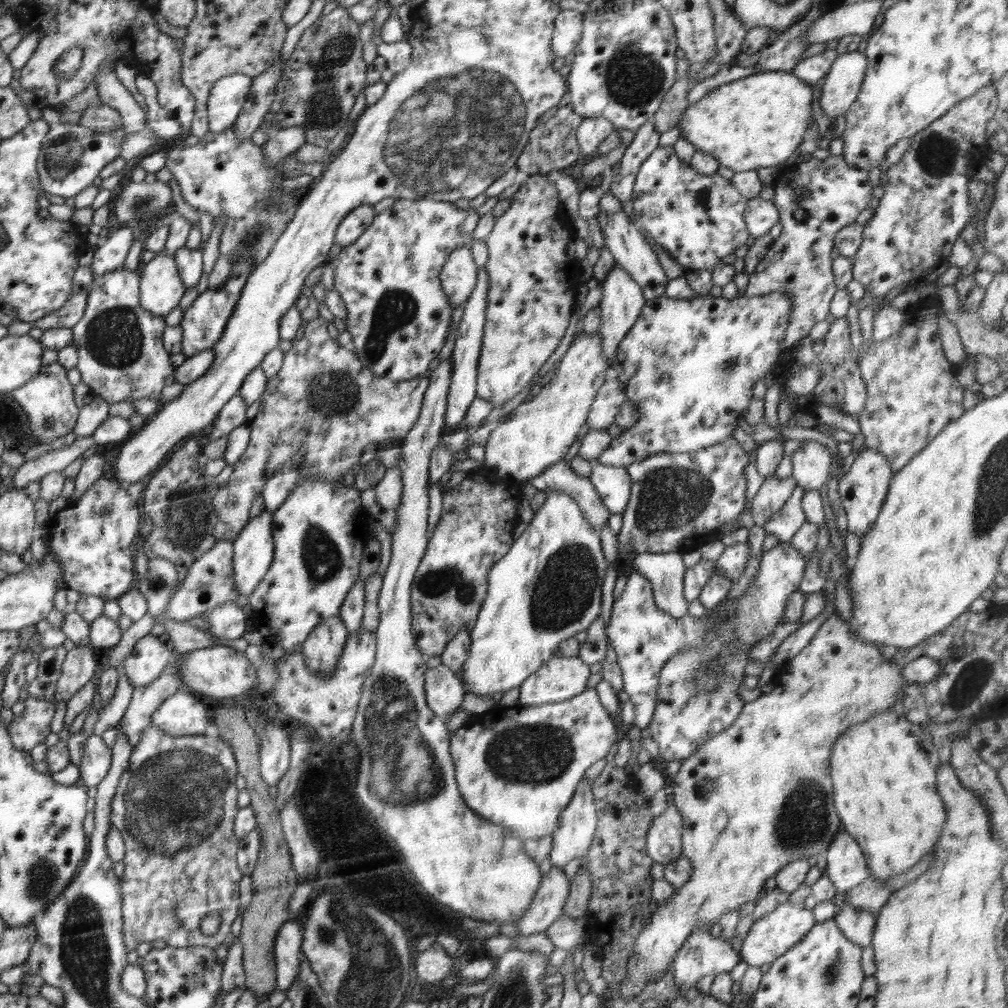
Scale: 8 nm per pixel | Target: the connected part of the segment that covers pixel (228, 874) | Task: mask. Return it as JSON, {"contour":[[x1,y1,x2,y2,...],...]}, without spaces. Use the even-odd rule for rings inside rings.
{"contour":[[150,724,140,736,140,743,133,747,129,768,121,776,120,786,118,786,112,802,110,816,110,827,113,826,120,831,125,844,124,873,121,877,121,884,126,884,126,944,130,944,130,951,136,950,142,943,151,944,156,940,163,940,167,946,177,948,206,947,215,950,230,936,231,924,238,916,239,884,243,876,237,867,237,848,240,840,234,834,233,829,235,816,240,809,236,803,239,792,236,789,236,774,238,774,237,764,234,754,232,754,232,748,222,738,212,738,212,736,204,736,204,734,170,736,162,732,161,728],[208,912,218,912,218,916,222,920,218,932,212,936,205,936,201,932,200,922]]}

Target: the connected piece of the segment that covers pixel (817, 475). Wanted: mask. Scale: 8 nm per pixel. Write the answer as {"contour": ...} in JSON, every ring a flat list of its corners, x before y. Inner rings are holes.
{"contour":[[807,440,806,445,802,445,791,456,792,478,797,482,797,487,804,491,818,491,822,486,827,485,832,479,830,465,832,464,832,454,824,445,817,441]]}

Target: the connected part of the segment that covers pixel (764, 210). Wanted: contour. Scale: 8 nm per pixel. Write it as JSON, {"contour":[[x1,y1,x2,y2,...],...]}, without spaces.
{"contour":[[761,197,749,199,745,212,745,223,749,236,768,236,770,228,779,222,779,212,771,200]]}

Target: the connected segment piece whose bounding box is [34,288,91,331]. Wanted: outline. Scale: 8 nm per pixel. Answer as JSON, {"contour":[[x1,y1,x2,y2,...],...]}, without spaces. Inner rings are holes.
{"contour":[[88,288,76,293,60,310,51,312,49,315,35,321,34,326,44,331,51,328,73,328,84,318,90,291,91,289]]}

